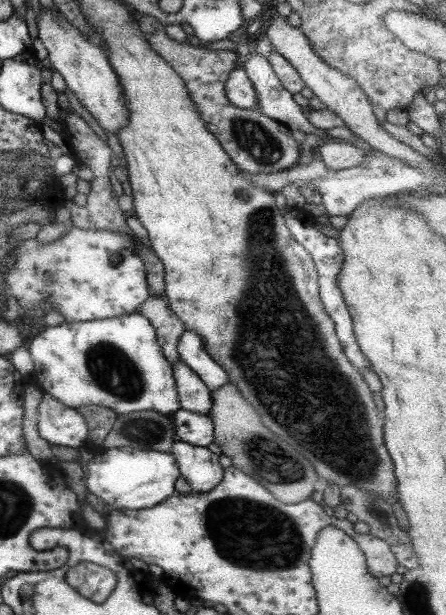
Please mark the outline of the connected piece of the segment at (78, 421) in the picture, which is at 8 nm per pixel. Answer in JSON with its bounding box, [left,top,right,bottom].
[37,393,88,448]

